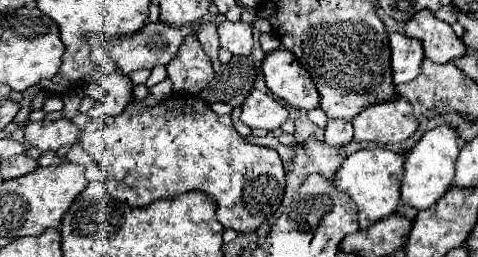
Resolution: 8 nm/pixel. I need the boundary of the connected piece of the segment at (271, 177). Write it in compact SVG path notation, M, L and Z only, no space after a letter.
M190 94L172 96L158 106L130 102L124 112L112 120L94 118L82 130L80 144L94 162L110 174L106 180L108 194L134 208L144 208L160 198L172 198L190 190L202 190L216 198L216 218L224 228L252 232L278 210L284 196L284 170L278 152L242 140L242 136L234 130L230 116L218 116L206 102Z

